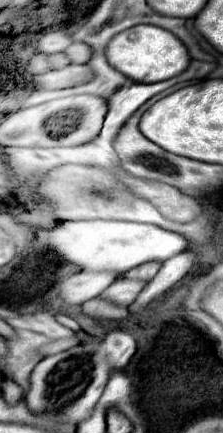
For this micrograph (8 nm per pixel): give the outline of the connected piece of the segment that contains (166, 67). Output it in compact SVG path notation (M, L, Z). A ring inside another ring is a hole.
M137 25L137 27L121 31L109 41L105 55L107 55L107 61L117 71L121 71L125 77L137 83L157 83L157 81L177 77L191 63L189 51L183 45L183 41L175 37L173 33L155 25Z

